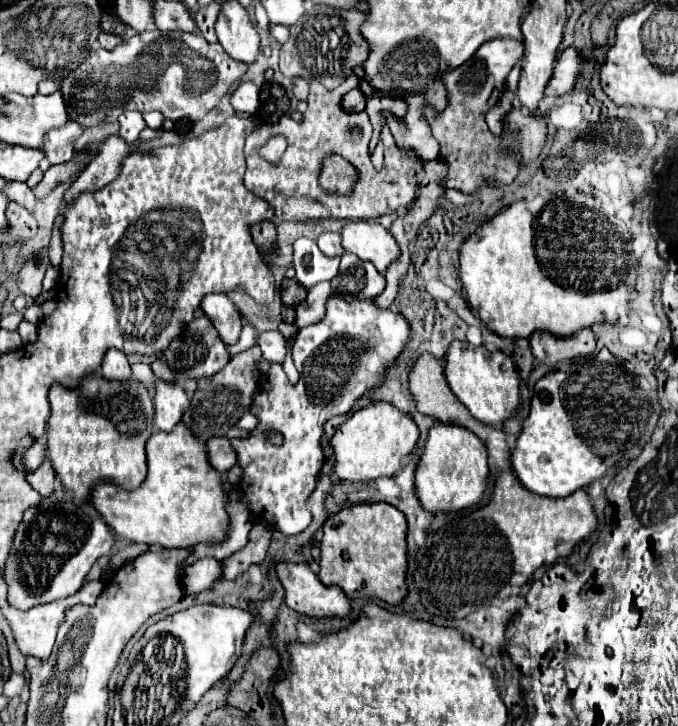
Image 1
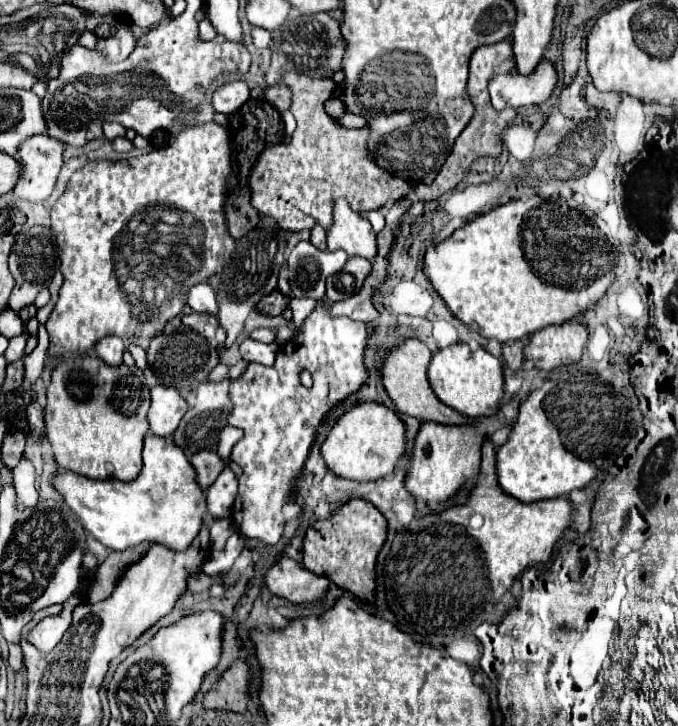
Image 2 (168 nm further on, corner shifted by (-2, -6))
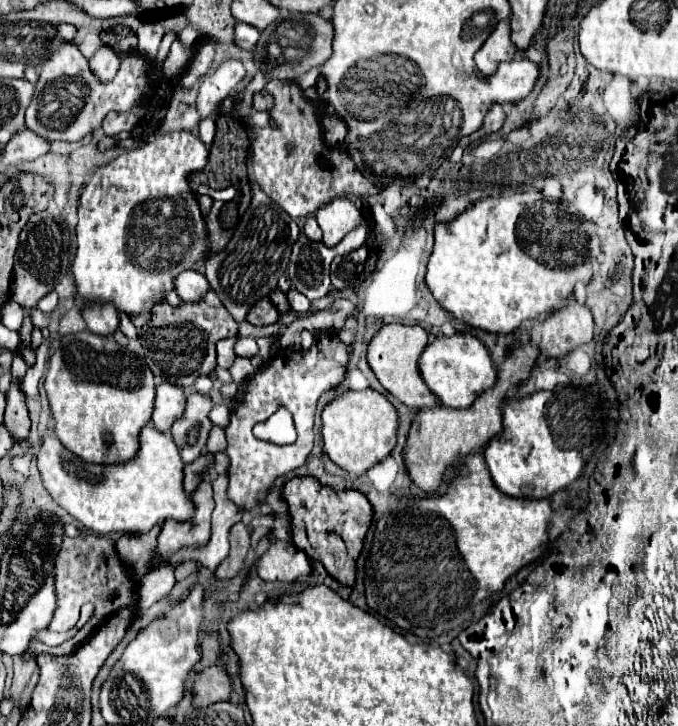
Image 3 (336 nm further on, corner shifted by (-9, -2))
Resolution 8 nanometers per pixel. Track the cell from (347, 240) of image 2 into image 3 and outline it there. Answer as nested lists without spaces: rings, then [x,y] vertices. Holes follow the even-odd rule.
[[[335,197],[315,213],[315,219],[323,231],[323,243],[335,247],[345,233],[361,223],[361,211],[347,197]]]

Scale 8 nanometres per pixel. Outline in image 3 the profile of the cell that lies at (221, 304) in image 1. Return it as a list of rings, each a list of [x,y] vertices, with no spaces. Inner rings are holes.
[[[193,269],[181,271],[173,279],[173,285],[175,285],[175,291],[181,297],[181,301],[187,301],[187,303],[199,301],[209,291],[209,283],[205,281],[205,275],[199,271],[193,271]]]

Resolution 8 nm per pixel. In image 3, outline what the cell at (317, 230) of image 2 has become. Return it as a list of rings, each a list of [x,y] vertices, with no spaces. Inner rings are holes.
[[[307,217],[305,223],[303,223],[303,233],[313,239],[313,241],[321,241],[321,229],[317,225],[317,221],[313,217]]]

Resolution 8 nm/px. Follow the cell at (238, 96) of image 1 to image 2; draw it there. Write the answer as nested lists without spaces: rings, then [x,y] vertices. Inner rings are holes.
[[[232,81],[228,85],[222,85],[214,97],[212,97],[212,105],[218,113],[230,115],[234,111],[238,111],[246,101],[250,99],[250,89],[244,81]]]

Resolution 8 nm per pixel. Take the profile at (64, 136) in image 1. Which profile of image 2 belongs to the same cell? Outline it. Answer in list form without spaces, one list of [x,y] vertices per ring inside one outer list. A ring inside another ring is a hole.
[[[34,135],[20,145],[20,151],[16,157],[22,161],[24,173],[12,191],[14,197],[28,199],[28,201],[46,201],[54,191],[60,169],[64,167],[64,145],[62,145],[62,141],[54,141],[50,135]]]

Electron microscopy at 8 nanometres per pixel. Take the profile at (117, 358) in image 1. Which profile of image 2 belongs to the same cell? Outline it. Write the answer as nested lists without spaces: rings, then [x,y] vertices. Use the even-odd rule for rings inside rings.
[[[104,337],[102,341],[96,343],[94,347],[96,355],[110,367],[120,367],[122,365],[122,353],[124,353],[124,341],[118,337]]]

